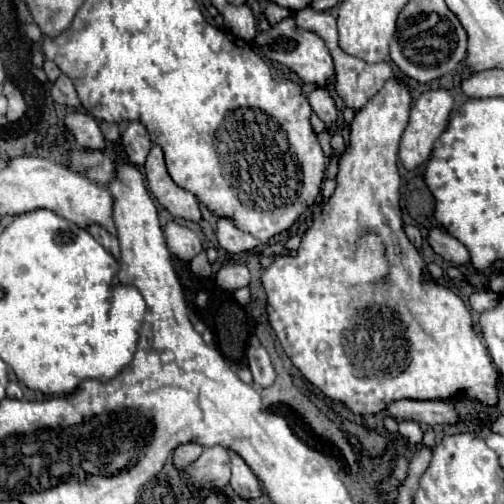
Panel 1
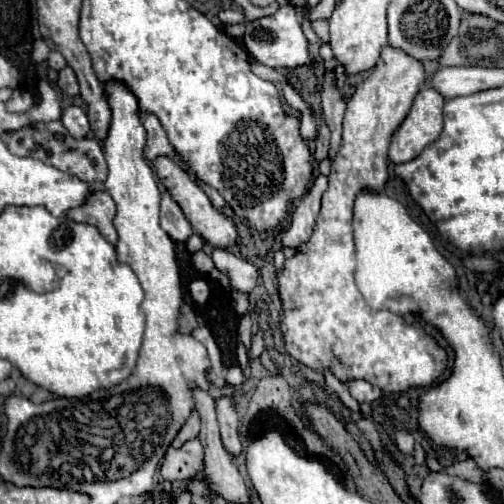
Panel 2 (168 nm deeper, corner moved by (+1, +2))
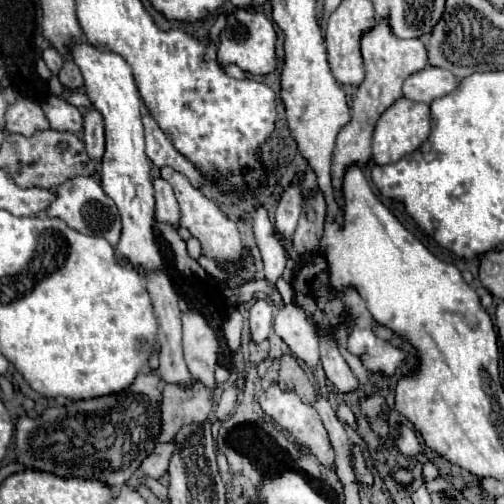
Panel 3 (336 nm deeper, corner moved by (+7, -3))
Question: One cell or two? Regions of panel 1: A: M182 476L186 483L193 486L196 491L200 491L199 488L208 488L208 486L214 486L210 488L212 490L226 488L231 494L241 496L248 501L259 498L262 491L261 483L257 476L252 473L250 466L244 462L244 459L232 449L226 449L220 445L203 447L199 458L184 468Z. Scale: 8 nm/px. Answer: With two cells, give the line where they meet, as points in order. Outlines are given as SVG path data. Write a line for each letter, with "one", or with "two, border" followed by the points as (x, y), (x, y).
A: two, border (228, 449), (230, 476), (226, 487)

